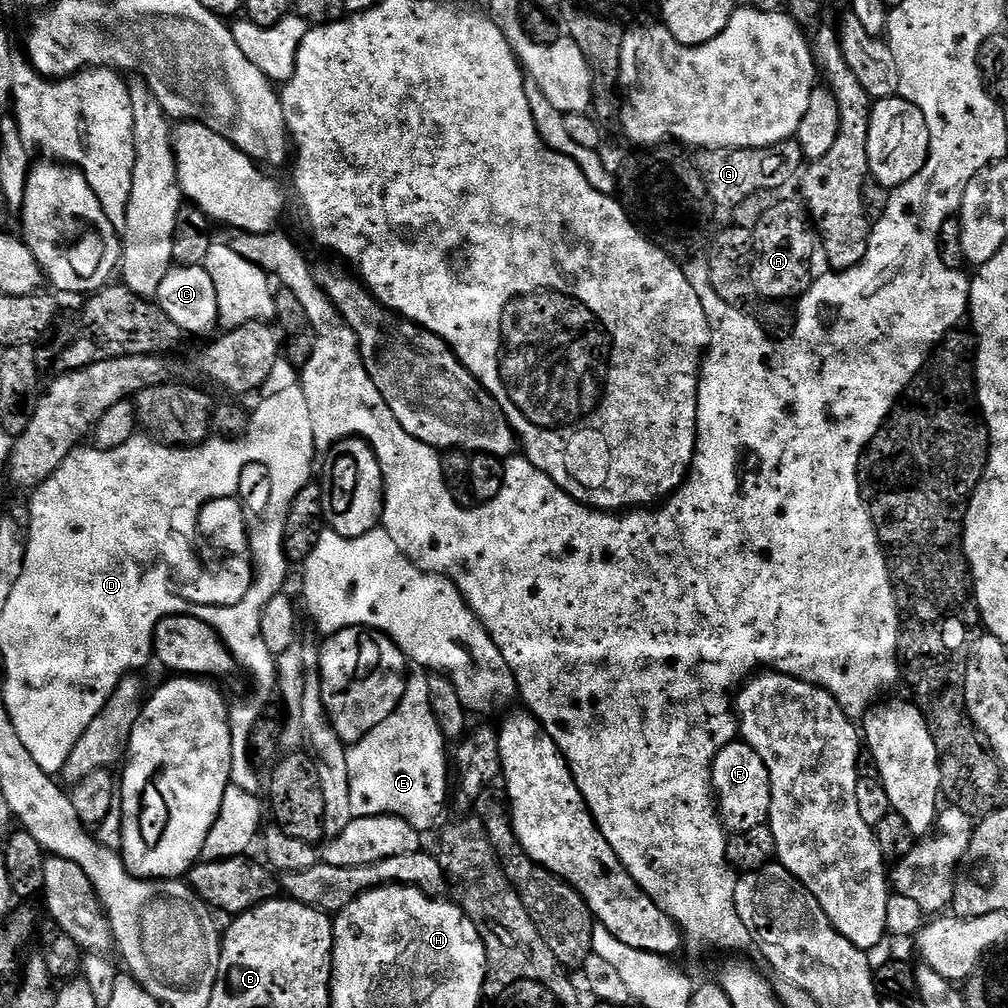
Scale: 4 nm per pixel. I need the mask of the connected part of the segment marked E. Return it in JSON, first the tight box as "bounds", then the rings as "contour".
{"bounds":[348,666,450,830],"contour":[[[419,666],[413,667],[408,673],[408,685],[404,691],[402,702],[398,702],[398,706],[394,710],[394,714],[390,714],[390,718],[386,718],[386,722],[378,722],[378,726],[374,726],[374,730],[370,730],[370,734],[366,734],[356,744],[348,748],[348,765],[350,766],[350,810],[353,817],[358,816],[401,816],[406,822],[410,822],[410,826],[421,830],[427,830],[432,823],[440,816],[440,811],[444,808],[444,803],[448,804],[450,800],[450,752],[447,752],[444,732],[438,726],[438,722],[434,718],[434,710],[430,710],[430,682],[428,677],[429,669]]]}

